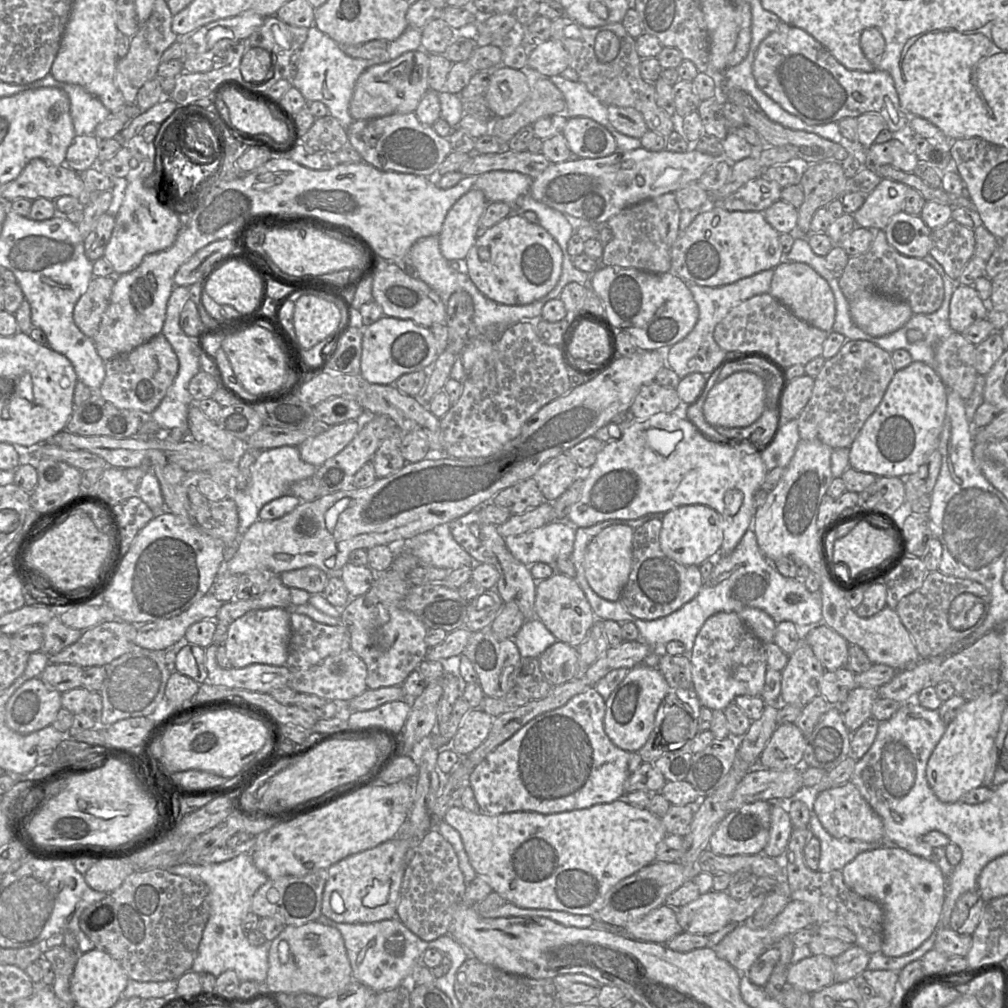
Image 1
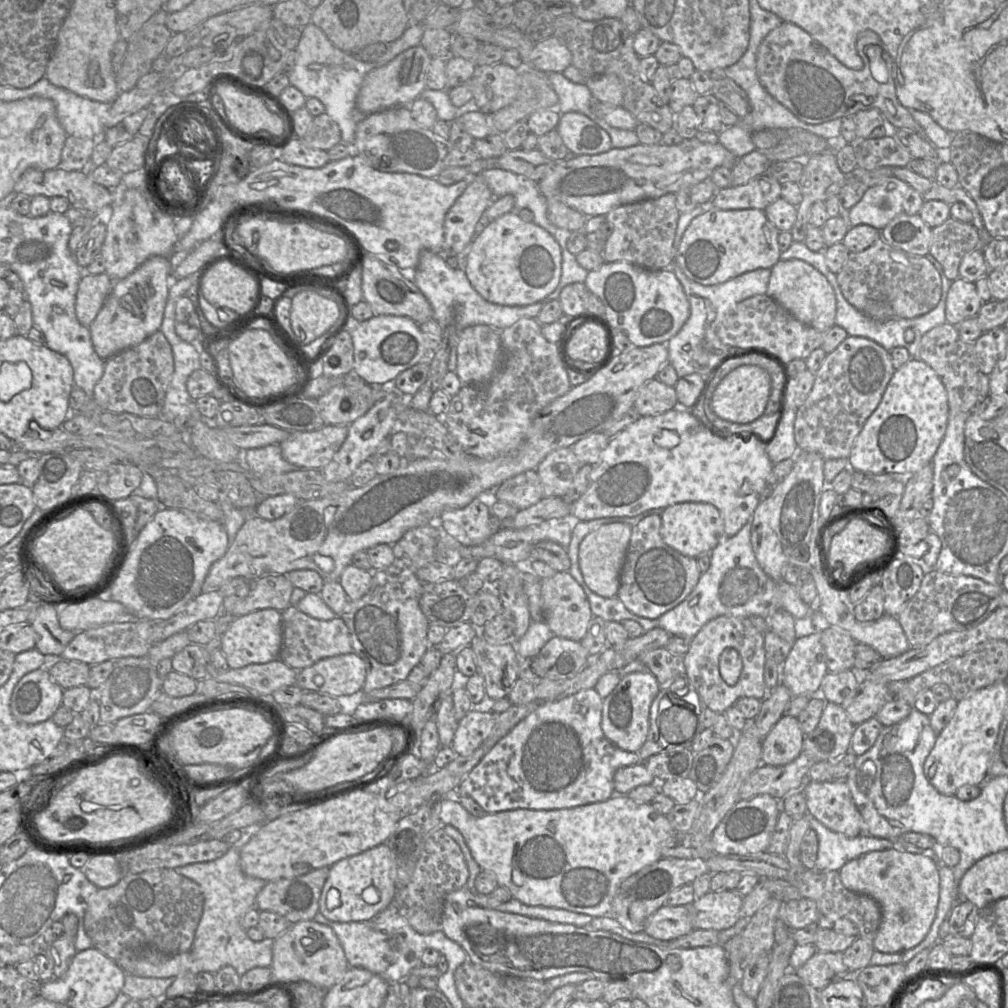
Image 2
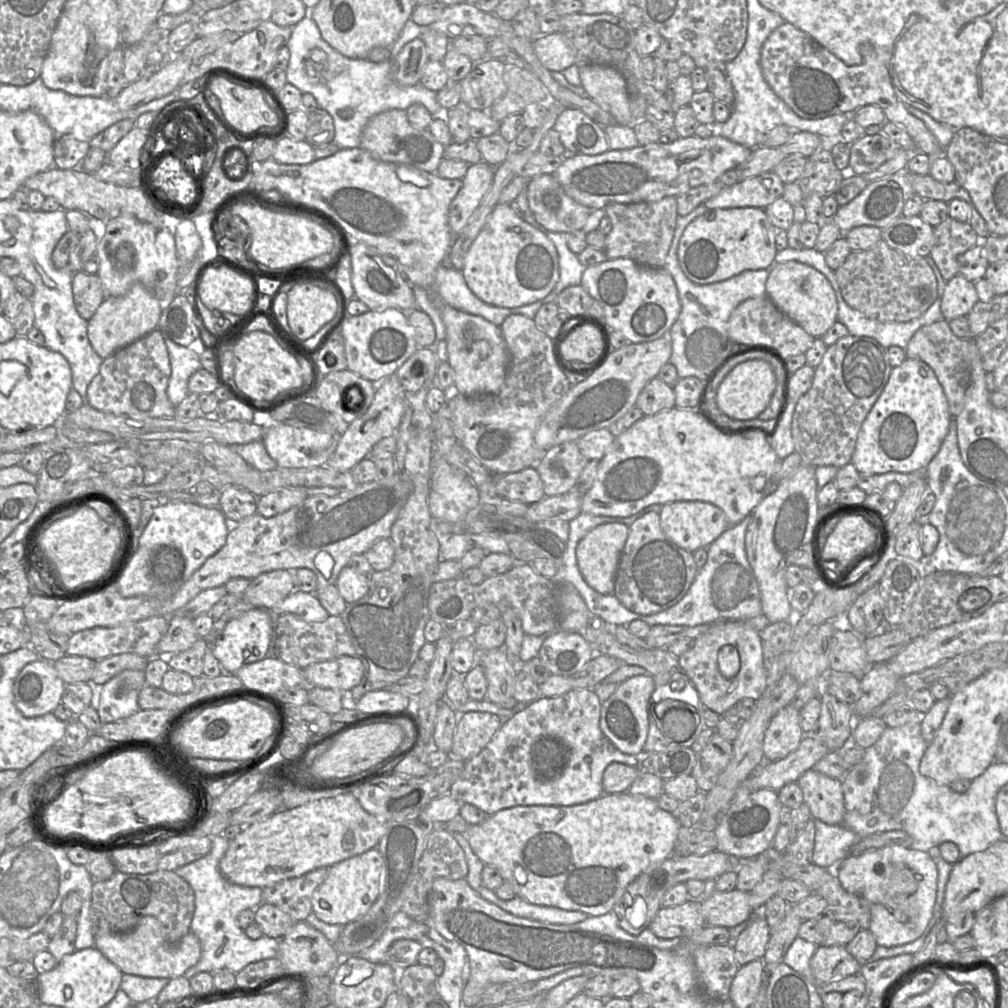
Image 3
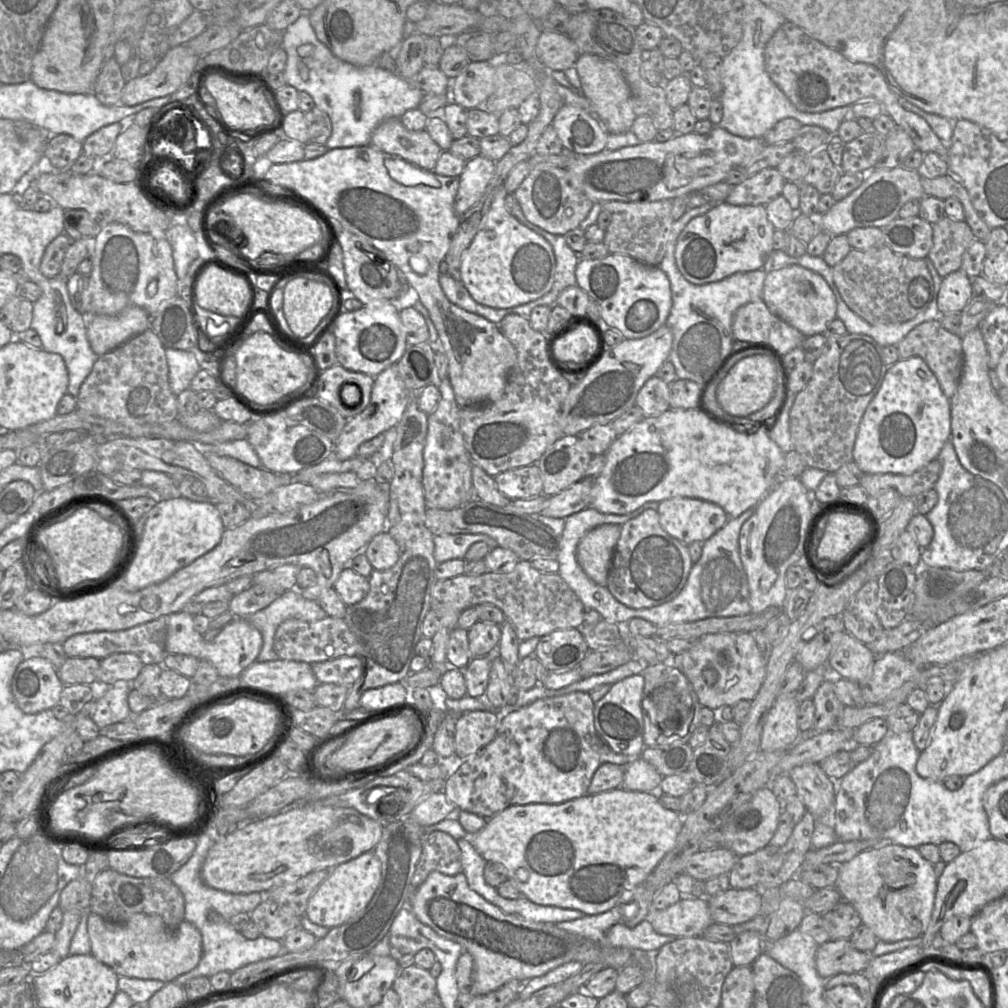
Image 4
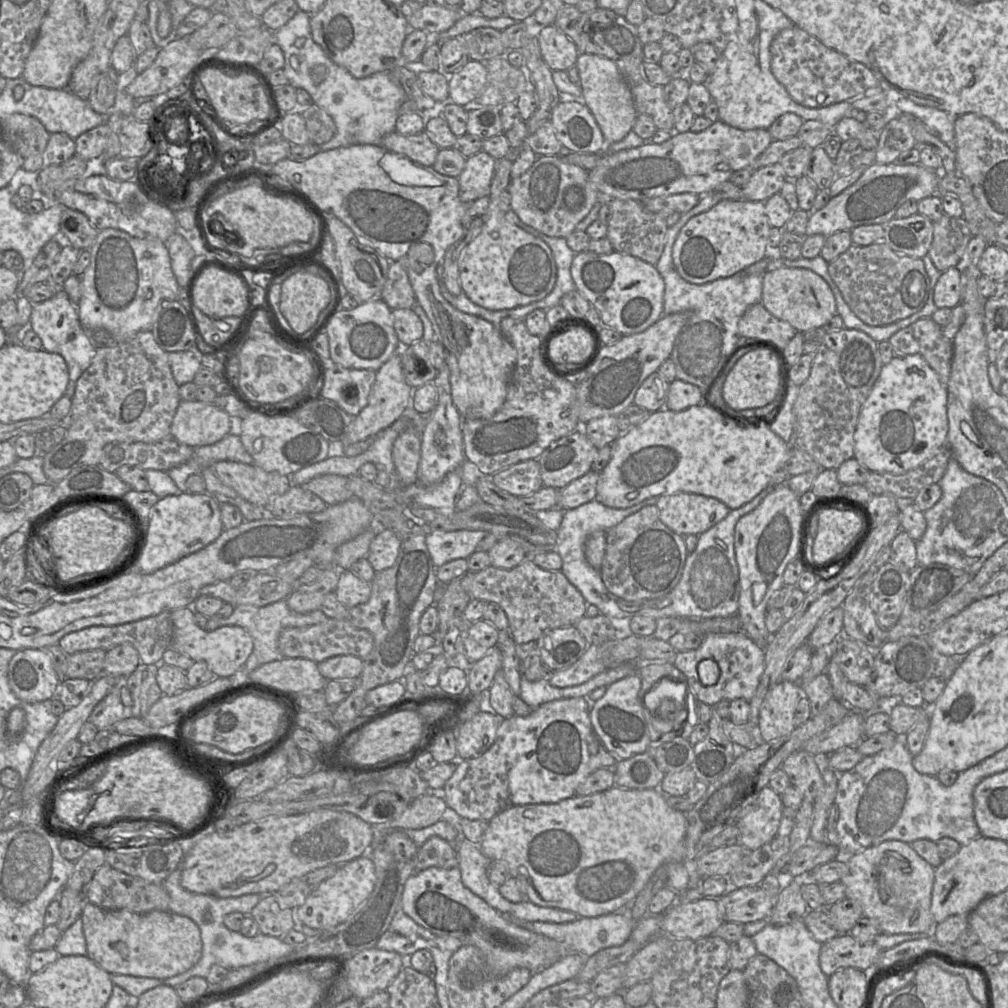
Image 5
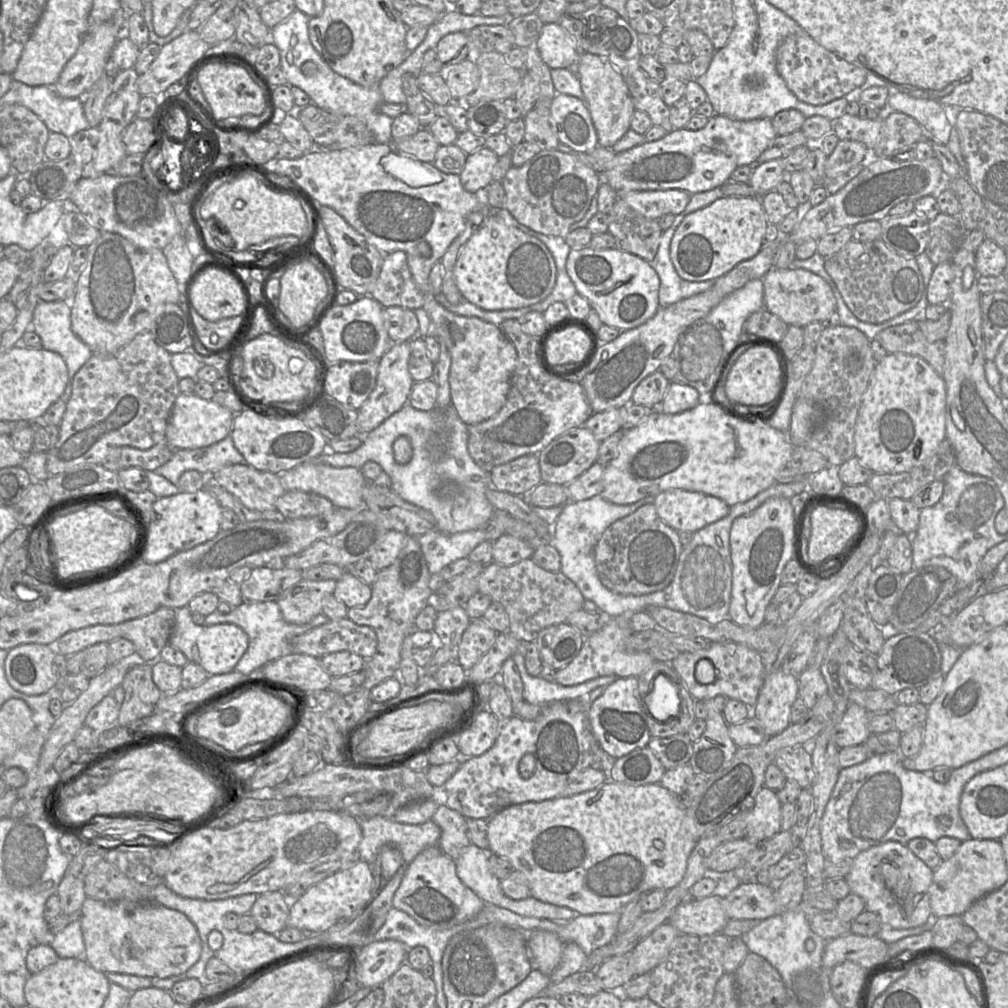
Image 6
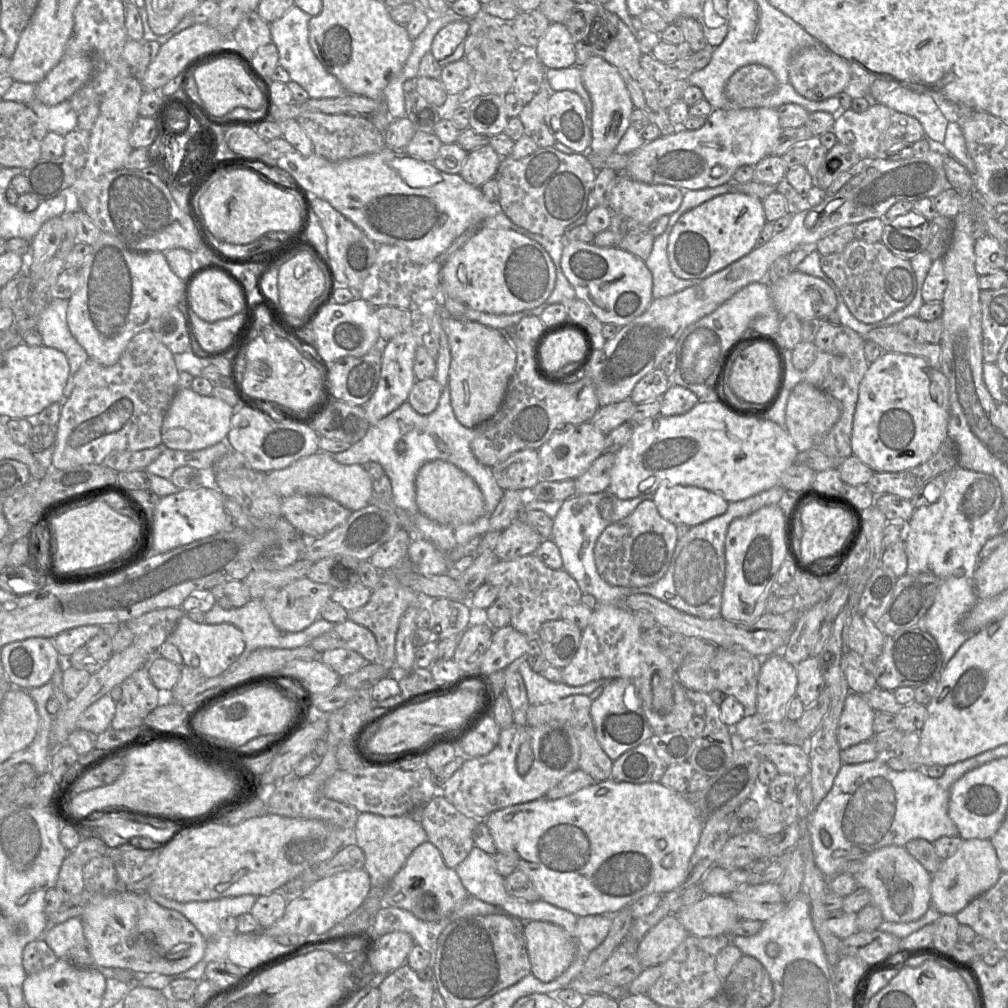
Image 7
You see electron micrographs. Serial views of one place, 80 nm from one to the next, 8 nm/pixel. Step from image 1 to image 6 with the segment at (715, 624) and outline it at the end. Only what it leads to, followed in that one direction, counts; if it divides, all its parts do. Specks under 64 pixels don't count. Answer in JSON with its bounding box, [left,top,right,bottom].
[670,642,764,707]

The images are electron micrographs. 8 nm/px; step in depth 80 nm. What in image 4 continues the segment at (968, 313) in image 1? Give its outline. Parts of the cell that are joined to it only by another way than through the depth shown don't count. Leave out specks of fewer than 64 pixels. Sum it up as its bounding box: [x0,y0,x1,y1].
[938,269,973,314]

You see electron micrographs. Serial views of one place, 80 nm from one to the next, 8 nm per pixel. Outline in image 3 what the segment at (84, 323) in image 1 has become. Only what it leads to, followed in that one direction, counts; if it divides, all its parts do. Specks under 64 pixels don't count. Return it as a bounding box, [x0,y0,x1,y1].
[72,271,105,321]

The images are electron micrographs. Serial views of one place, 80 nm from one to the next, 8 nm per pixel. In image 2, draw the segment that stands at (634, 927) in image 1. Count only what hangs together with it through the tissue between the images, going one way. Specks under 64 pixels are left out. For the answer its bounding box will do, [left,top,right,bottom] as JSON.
[644,906,693,941]

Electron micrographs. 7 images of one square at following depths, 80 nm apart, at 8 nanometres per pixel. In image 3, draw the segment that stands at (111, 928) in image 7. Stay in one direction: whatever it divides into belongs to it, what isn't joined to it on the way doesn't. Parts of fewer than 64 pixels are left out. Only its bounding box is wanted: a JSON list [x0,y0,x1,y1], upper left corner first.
[94,916,201,979]

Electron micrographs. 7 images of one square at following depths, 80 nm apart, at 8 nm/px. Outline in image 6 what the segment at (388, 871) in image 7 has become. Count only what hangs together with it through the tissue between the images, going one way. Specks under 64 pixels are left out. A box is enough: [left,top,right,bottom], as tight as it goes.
[357,816,441,865]

